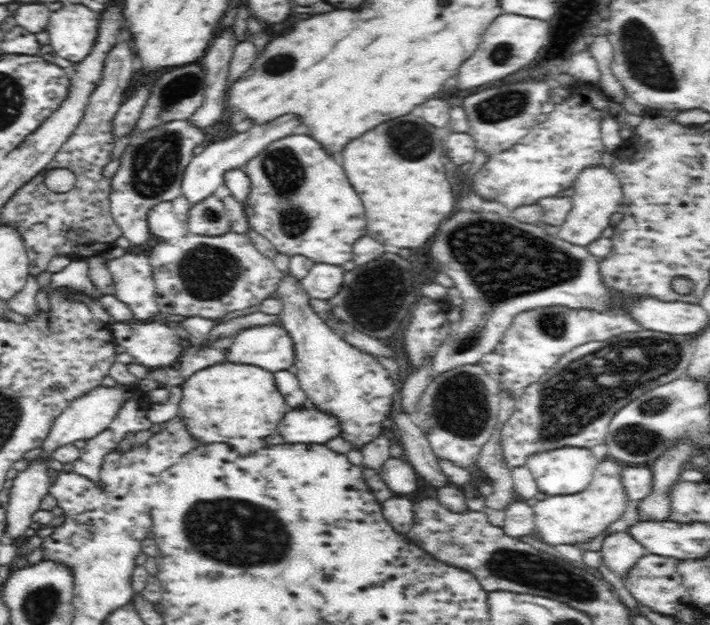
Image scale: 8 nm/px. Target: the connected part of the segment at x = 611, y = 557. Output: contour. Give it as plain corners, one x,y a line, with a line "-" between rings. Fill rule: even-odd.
627,531
613,532
603,541
600,554
603,564
622,579
630,576
639,560
649,552

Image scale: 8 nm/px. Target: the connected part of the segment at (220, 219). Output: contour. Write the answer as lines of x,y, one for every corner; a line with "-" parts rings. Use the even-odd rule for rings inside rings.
214,195
195,203
188,217
189,232
202,236
222,236
232,232
232,223
225,219
222,200

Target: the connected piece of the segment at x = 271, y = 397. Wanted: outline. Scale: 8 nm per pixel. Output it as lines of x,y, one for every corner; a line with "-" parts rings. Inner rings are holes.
224,362
220,364
212,365
211,368
204,368
199,372
196,372
195,375
191,375
188,379
185,380
185,383
181,386
182,389
182,400
180,401
180,417
182,422
185,423
186,430
189,431
189,434
194,436
194,438
198,438
200,440
200,446
203,446
204,442
207,444
224,444
224,450
228,450
228,448
232,448
232,450
238,450
240,454
252,454
252,452
256,452
256,450
264,450
264,448
272,448
272,446
280,446
280,445
269,445
269,443
264,440
264,444
260,444
260,448
252,448
252,444
248,444
248,440
258,440
258,438
266,438
266,436
271,435
279,435
278,434
278,424
280,424
280,416
284,416
290,408
284,404
284,395
280,394
280,392
276,392
276,384
272,384
274,382
272,372
266,372
264,368
259,368
252,364
234,364
231,362

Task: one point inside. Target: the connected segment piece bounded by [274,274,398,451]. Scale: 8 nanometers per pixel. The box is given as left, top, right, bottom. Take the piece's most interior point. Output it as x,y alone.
341,380

